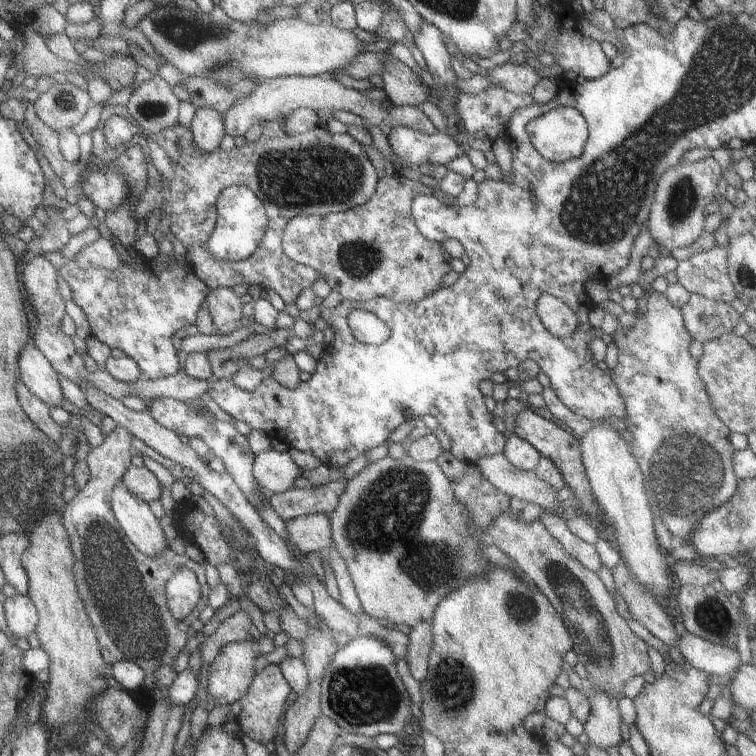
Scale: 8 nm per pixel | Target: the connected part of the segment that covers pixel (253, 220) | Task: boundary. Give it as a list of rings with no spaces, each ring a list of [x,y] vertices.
[[[231,185],[221,189],[215,204],[217,209],[213,232],[203,242],[204,246],[201,248],[204,250],[204,255],[217,258],[217,250],[233,248],[233,258],[241,258],[241,260],[247,258],[257,248],[269,222],[263,204],[249,188],[243,185]]]

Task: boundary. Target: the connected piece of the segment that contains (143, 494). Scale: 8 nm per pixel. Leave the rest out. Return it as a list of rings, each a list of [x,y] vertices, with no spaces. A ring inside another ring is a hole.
[[[129,465],[121,476],[121,484],[133,496],[143,502],[159,499],[161,487],[155,475],[145,466]]]

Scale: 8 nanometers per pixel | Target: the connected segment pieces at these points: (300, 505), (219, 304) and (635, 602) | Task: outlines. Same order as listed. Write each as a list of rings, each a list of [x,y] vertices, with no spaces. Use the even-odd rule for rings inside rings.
[[[337,478],[311,490],[295,487],[285,492],[270,493],[268,503],[285,524],[293,518],[312,512],[322,512],[328,515],[335,508],[345,482],[345,478]]]
[[[230,288],[208,290],[204,300],[215,328],[213,334],[225,336],[245,322],[241,316],[242,304]]]
[[[623,562],[610,569],[615,590],[624,600],[633,620],[643,626],[655,638],[659,638],[667,646],[677,646],[677,632],[673,629],[671,618],[663,612],[651,594],[647,594],[627,572]]]

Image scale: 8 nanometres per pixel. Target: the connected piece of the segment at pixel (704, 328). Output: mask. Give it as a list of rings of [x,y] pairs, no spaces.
[[[690,293],[687,302],[678,309],[683,328],[693,340],[701,344],[731,332],[740,320],[740,316],[729,303],[709,300],[697,293]]]

